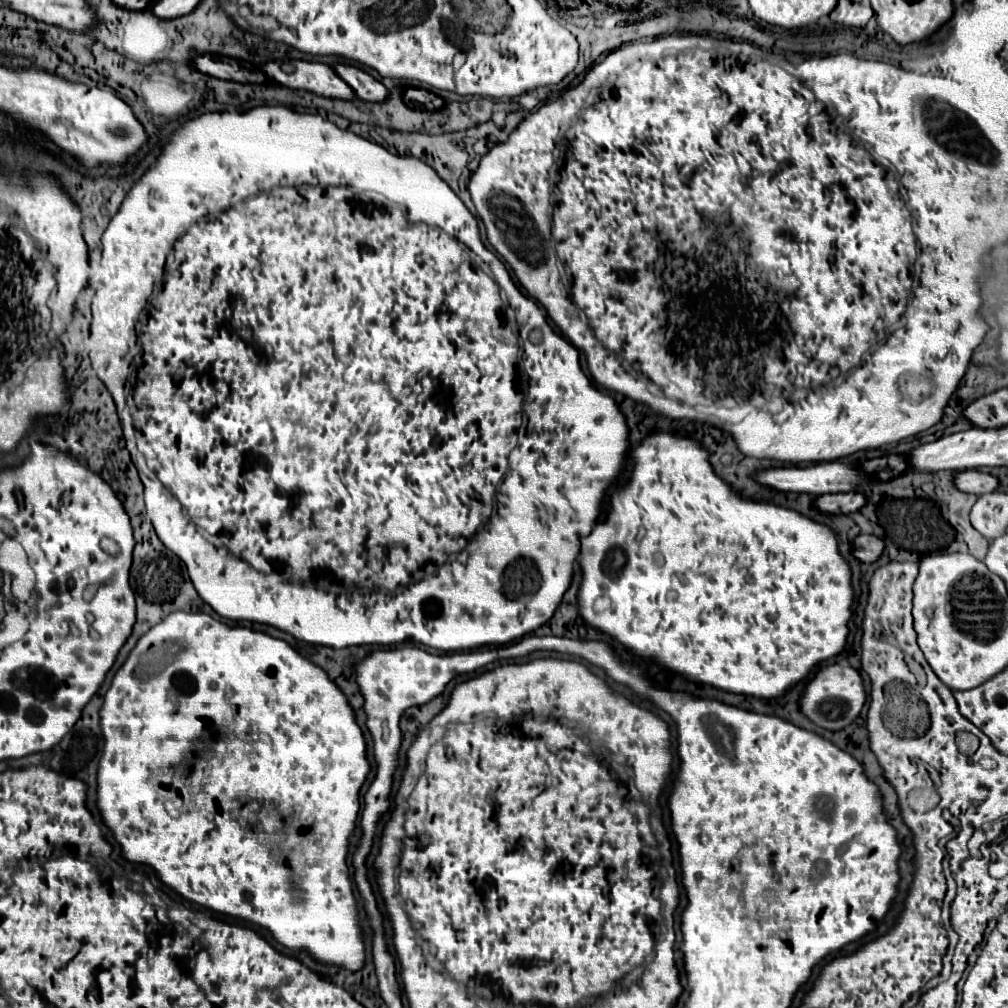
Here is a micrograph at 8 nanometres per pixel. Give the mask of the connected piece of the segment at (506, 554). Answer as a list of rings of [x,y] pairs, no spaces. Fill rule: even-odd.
[[[258,106],[248,112],[206,112],[198,118],[188,120],[180,130],[174,132],[170,144],[164,146],[158,162],[128,192],[126,200],[122,202],[120,212],[110,220],[106,232],[102,236],[102,244],[104,244],[102,268],[106,270],[106,280],[104,280],[104,284],[100,284],[100,288],[92,300],[92,324],[90,324],[92,368],[98,374],[98,378],[106,384],[115,406],[118,406],[120,426],[122,426],[124,434],[134,432],[132,430],[132,418],[134,418],[136,432],[138,432],[136,434],[138,448],[144,452],[148,466],[156,472],[154,474],[146,466],[146,462],[144,462],[144,458],[140,458],[140,454],[134,454],[134,464],[136,464],[136,468],[140,472],[140,480],[144,484],[147,515],[158,538],[162,540],[162,544],[166,548],[170,548],[186,564],[188,574],[190,574],[200,598],[204,602],[208,602],[222,618],[268,624],[268,626],[274,626],[274,628],[290,634],[296,640],[302,640],[308,644],[330,646],[330,648],[348,648],[348,646],[362,646],[362,644],[392,646],[392,644],[402,644],[402,642],[414,642],[414,644],[422,644],[422,646],[436,648],[442,652],[472,650],[478,646],[504,646],[514,640],[520,640],[524,634],[534,632],[546,620],[552,618],[564,592],[570,586],[572,564],[576,560],[576,554],[580,552],[580,538],[590,534],[592,526],[596,524],[596,520],[600,516],[600,504],[602,504],[604,492],[614,484],[614,480],[624,470],[624,456],[628,450],[628,426],[626,426],[626,420],[624,420],[622,412],[618,410],[618,404],[613,396],[603,390],[598,390],[590,382],[590,378],[582,372],[582,366],[578,360],[578,350],[570,342],[566,342],[564,338],[558,338],[554,334],[544,310],[530,296],[522,294],[522,290],[518,290],[514,286],[512,278],[508,276],[508,270],[504,268],[503,261],[494,252],[484,248],[484,244],[480,240],[476,218],[470,214],[470,210],[464,206],[464,202],[452,192],[452,188],[428,164],[424,164],[422,160],[416,160],[416,158],[408,158],[408,156],[394,156],[386,148],[382,148],[354,132],[342,130],[322,116],[298,114],[286,106]],[[172,250],[174,250],[174,260],[172,260],[172,264],[168,264],[168,256]],[[508,302],[516,313],[518,330],[517,326],[512,330],[511,323],[505,316],[505,309],[509,306]],[[142,310],[144,310],[144,350],[142,350],[142,354],[136,356],[136,322],[138,322]],[[521,340],[522,350],[524,350],[524,354],[522,354],[524,370],[530,376],[530,388],[526,394],[526,402],[524,402],[524,392],[518,389],[518,384],[516,384],[516,380],[518,380],[516,360],[518,360]],[[130,362],[132,362],[130,372],[134,378],[132,416],[126,406],[126,378],[128,378]],[[522,410],[528,416],[528,434],[524,436],[522,444],[516,447],[518,444],[516,432],[522,426]]]

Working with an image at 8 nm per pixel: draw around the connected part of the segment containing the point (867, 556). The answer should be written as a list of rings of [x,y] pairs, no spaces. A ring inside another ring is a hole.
[[[860,534],[852,544],[852,554],[864,564],[872,564],[882,556],[884,548],[886,544],[882,538],[872,536],[872,534]]]

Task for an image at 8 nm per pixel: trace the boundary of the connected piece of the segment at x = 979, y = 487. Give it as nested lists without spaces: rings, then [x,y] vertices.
[[[964,470],[956,474],[956,488],[970,492],[970,494],[986,494],[986,492],[994,492],[998,488],[998,478],[986,472],[978,472],[978,470]]]

